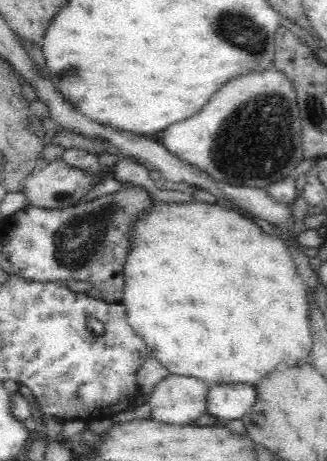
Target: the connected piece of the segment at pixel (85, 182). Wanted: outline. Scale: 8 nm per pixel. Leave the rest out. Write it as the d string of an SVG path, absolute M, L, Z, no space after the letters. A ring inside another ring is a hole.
M59 158L53 160L53 162L41 165L37 170L33 170L25 178L23 184L24 195L28 204L37 208L66 209L82 202L81 199L99 183L99 176L89 175L89 173L79 168L66 164Z

